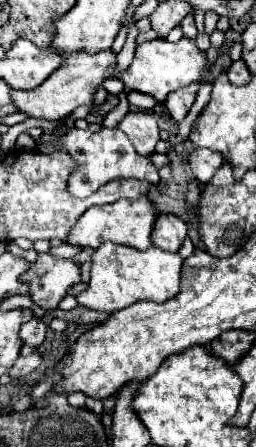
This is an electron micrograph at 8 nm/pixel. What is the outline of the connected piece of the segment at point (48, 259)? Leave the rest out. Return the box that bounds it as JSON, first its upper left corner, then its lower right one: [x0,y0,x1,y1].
[23,254,79,310]

